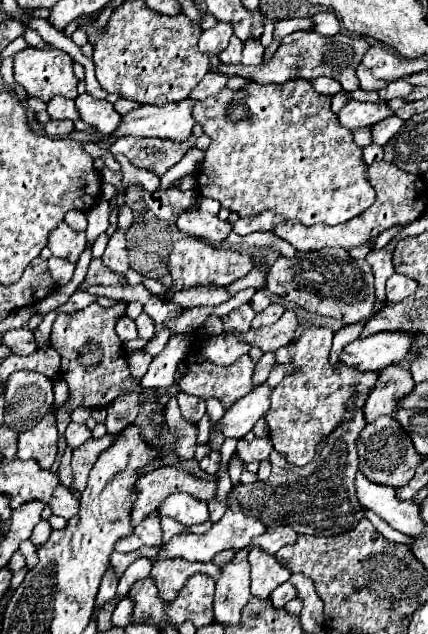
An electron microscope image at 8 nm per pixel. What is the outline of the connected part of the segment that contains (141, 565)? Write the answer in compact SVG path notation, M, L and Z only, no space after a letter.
M138 558L134 564L128 566L128 570L124 572L124 576L122 576L120 582L118 582L118 600L124 598L124 594L132 588L132 584L134 584L138 578L144 578L144 576L150 574L152 566L148 566L148 564L150 564L150 562L148 562L146 558Z

